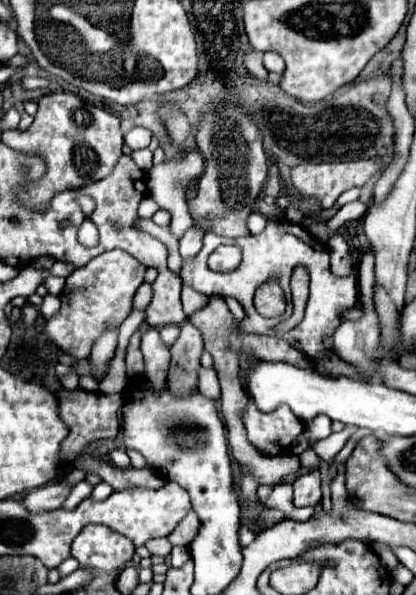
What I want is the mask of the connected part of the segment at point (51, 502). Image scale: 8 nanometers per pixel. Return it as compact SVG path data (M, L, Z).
M50 482L48 486L42 486L40 490L30 490L28 494L22 496L20 502L24 502L24 508L32 514L42 514L42 512L52 512L60 508L70 494L70 488L60 482Z

